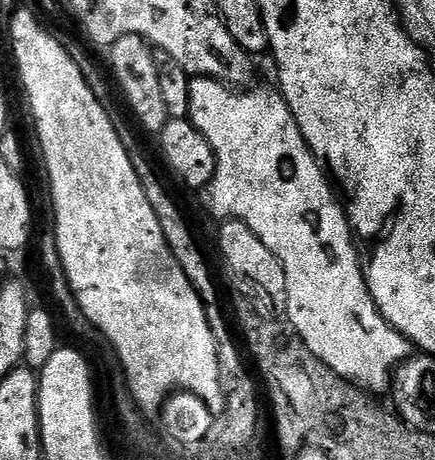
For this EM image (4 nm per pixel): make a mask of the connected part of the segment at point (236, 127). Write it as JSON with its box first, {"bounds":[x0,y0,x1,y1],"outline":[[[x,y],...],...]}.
{"bounds":[189,77,412,391],"outline":[[[195,77],[189,83],[189,120],[194,122],[204,139],[208,139],[216,159],[216,171],[204,190],[207,211],[217,219],[242,221],[252,227],[260,243],[264,243],[264,247],[280,259],[288,291],[288,324],[300,335],[300,339],[304,339],[308,351],[312,351],[316,359],[332,367],[343,382],[357,385],[365,391],[389,390],[392,374],[411,356],[412,346],[380,315],[362,274],[358,246],[354,244],[343,202],[327,170],[308,147],[281,92],[254,88],[239,91],[223,82],[213,81],[211,77]]]}

